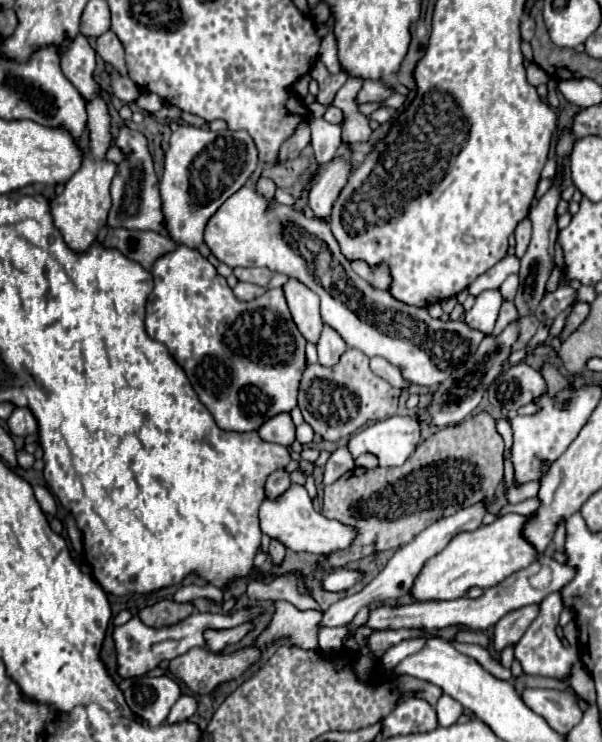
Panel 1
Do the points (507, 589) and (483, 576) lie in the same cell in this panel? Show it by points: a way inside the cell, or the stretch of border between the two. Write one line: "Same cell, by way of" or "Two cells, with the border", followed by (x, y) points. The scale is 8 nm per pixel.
Two cells, with the border (483, 591), (486, 588), (492, 588), (492, 586), (499, 584), (514, 572), (527, 568), (538, 559)

